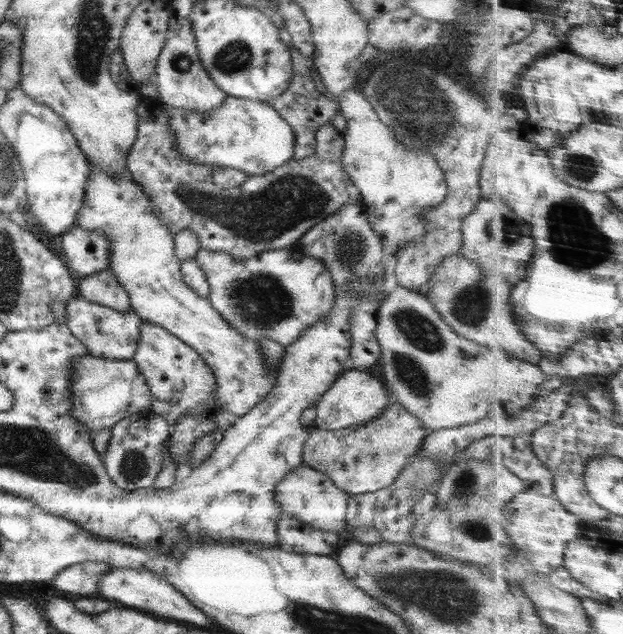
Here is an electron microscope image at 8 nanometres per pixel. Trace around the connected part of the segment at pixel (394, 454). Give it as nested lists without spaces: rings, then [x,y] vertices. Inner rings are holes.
[[[392,400],[390,406],[368,424],[333,431],[320,430],[316,426],[309,428],[310,433],[302,451],[303,464],[326,474],[349,495],[376,492],[390,487],[409,458],[419,452],[426,436],[424,429],[416,416]]]

